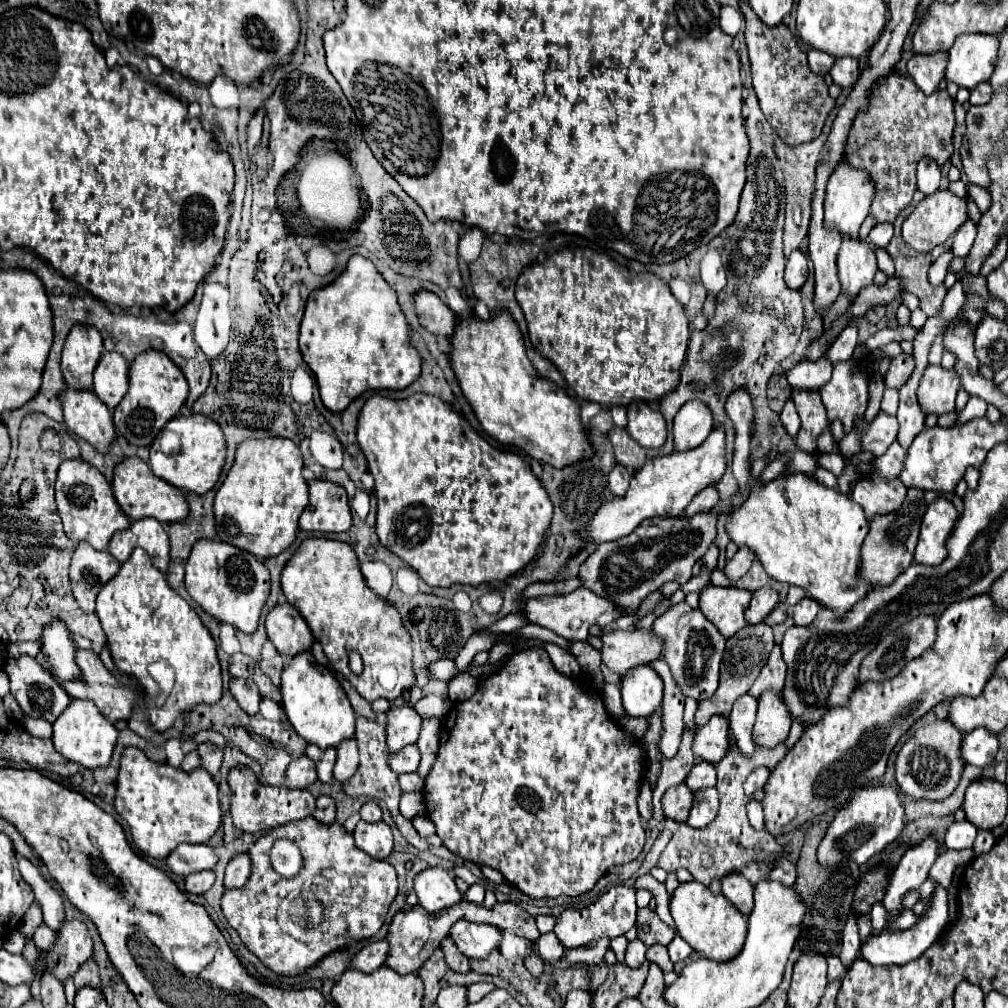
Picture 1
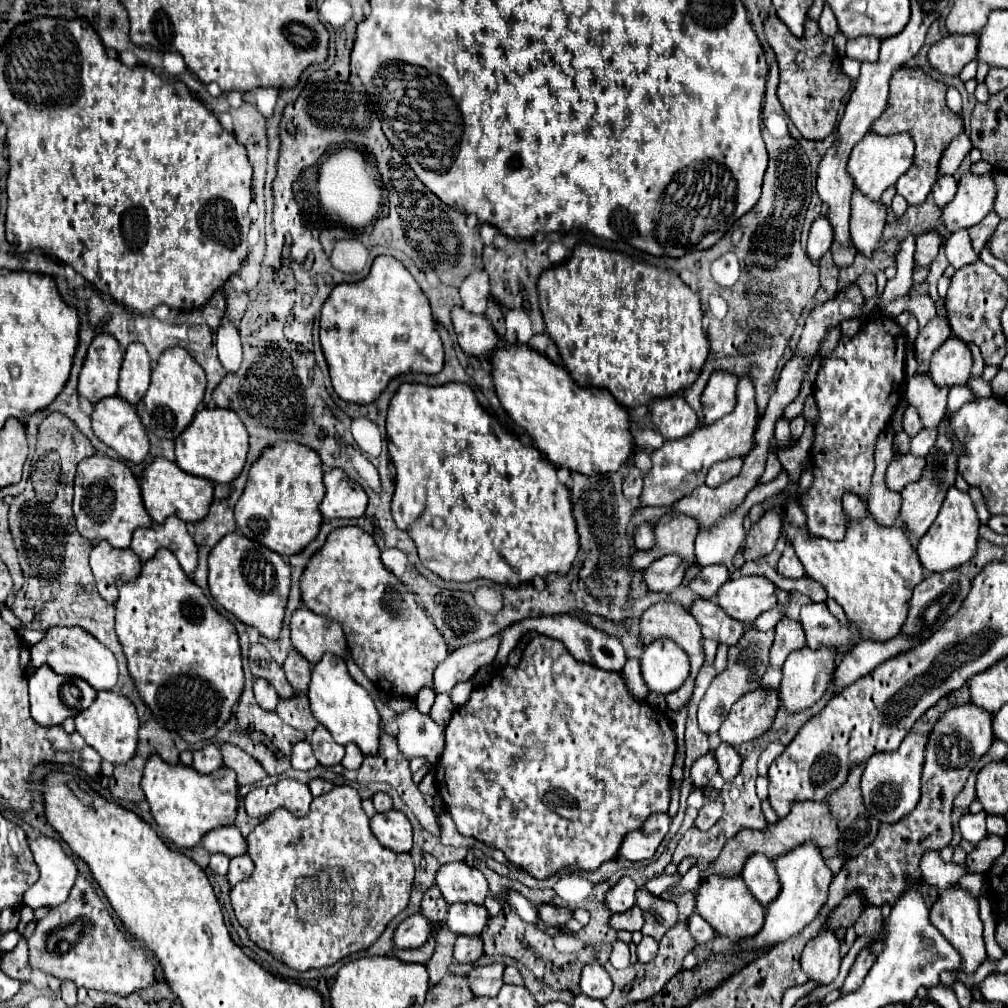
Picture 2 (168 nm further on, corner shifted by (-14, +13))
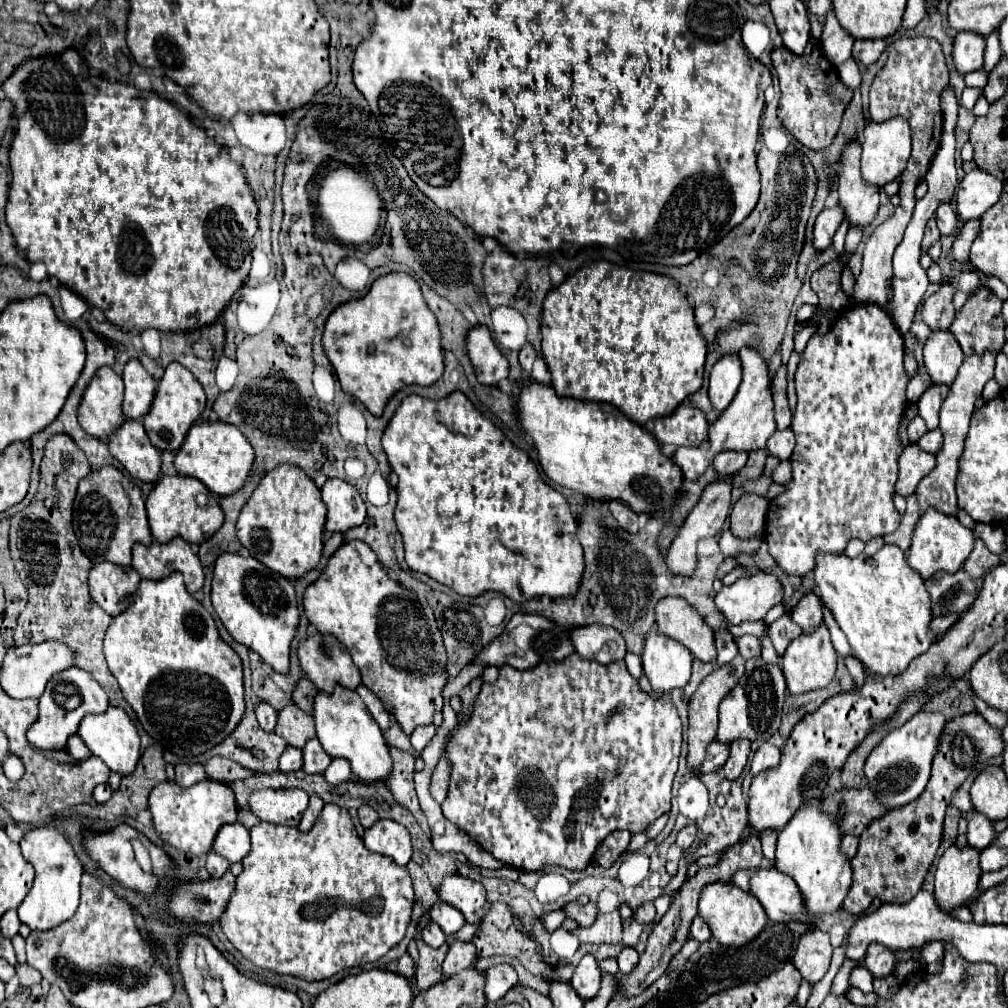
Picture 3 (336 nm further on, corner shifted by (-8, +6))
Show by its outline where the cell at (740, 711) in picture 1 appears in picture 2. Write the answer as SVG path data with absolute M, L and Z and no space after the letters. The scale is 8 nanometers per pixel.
M769 664L761 684L763 684L763 686L767 686L767 688L777 688L777 686L779 686L779 682L781 682L781 668L777 668L777 666Z

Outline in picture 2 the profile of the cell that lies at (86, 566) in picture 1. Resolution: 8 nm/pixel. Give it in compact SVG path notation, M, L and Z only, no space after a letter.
M105 540L91 550L91 570L97 580L97 590L103 600L117 600L117 580L133 580L141 572L141 560L133 550L111 548Z

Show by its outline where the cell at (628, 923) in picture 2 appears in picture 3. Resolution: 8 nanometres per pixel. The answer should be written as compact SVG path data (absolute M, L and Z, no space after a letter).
M643 903L633 913L633 921L637 921L639 925L649 925L653 919L655 919L655 907L653 907L653 903Z

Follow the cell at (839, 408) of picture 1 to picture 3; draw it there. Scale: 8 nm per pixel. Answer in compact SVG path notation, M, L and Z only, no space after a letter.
M873 303L849 305L841 311L825 337L811 337L803 361L795 373L797 409L791 429L797 445L791 455L793 477L787 491L771 499L765 527L765 541L777 565L795 577L805 577L815 565L815 553L843 553L853 537L871 541L877 535L893 533L899 527L899 511L891 495L897 481L897 457L903 451L897 429L905 413L905 387L909 377L903 369L903 335L893 327L887 311Z

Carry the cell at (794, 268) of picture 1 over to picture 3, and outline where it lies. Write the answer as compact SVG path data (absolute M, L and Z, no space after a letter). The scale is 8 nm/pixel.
M835 205L831 209L823 209L817 219L815 219L815 227L813 227L813 247L821 253L831 245L831 239L837 231L837 227L841 225L841 221L845 219L841 205Z

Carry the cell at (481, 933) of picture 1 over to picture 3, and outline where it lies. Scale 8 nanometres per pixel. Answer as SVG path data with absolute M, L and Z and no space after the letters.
M437 901L431 907L431 921L435 921L447 937L453 937L465 925L465 917L455 907L449 907L443 901Z

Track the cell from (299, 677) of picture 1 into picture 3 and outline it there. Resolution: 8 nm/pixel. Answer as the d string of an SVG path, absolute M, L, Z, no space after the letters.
M335 685L335 691L331 695L325 691L319 691L313 703L313 719L315 719L317 737L323 749L331 757L347 759L351 763L355 777L361 783L379 783L389 775L391 755L383 739L383 733L355 691L343 685Z

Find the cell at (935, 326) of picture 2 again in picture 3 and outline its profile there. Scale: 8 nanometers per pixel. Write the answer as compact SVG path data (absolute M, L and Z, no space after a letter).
M943 283L943 287L935 295L925 299L925 303L921 307L921 317L933 333L949 329L949 325L955 317L955 307L951 301L953 293L955 293L955 289L947 283Z

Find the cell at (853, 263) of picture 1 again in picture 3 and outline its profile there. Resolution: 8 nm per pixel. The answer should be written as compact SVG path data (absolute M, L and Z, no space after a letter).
M859 143L847 145L841 155L841 169L837 177L839 205L845 211L845 219L853 227L869 227L879 209L879 187L867 185L859 173Z

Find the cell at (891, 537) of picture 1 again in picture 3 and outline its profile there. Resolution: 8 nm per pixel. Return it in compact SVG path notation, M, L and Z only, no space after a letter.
M985 353L983 357L979 357L979 355L965 357L965 361L957 373L957 379L951 385L951 391L949 391L949 395L941 407L941 413L939 413L939 429L943 431L943 447L939 453L935 453L937 465L933 467L933 471L927 477L921 479L921 483L915 491L921 513L925 513L931 507L931 501L939 501L934 505L938 510L957 517L955 481L957 471L959 471L959 461L963 455L963 443L965 443L971 415L975 411L975 401L981 397L985 383L993 377L993 369L995 369L995 355L993 353Z

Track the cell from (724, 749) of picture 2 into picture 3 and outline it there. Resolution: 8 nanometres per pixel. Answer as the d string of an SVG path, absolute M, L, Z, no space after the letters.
M735 741L735 743L731 743L729 759L727 759L725 767L721 767L725 779L737 779L743 773L743 767L747 763L749 747L751 747L749 741Z

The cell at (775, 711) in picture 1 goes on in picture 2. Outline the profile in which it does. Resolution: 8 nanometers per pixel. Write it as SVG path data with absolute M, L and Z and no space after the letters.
M803 646L799 650L793 650L785 664L783 664L783 680L781 680L781 706L787 712L799 712L803 708L809 708L819 700L827 688L833 682L833 674L837 668L837 656L839 652L835 648L809 648Z

